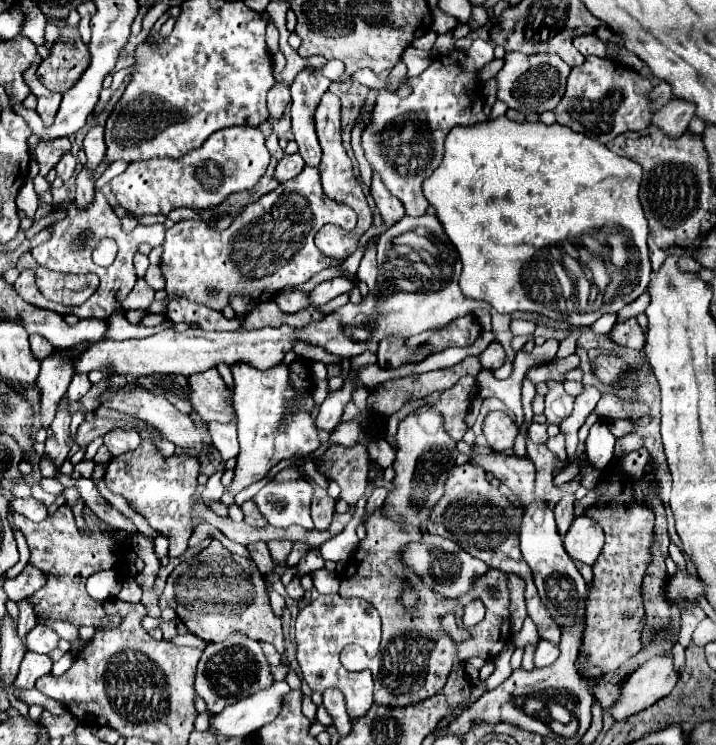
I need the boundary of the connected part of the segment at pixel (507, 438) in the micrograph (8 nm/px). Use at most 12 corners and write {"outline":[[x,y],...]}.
{"outline":[[490,412],[484,436],[492,450],[512,450],[516,422],[506,412]]}

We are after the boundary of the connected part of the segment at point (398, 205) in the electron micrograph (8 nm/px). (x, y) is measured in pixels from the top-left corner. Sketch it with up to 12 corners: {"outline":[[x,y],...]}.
{"outline":[[380,174],[372,176],[370,194],[386,226],[404,216],[402,202],[388,192]]}

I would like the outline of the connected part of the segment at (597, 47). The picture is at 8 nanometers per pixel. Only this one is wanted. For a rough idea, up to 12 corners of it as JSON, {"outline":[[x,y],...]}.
{"outline":[[596,34],[578,36],[574,46],[584,56],[606,58]]}

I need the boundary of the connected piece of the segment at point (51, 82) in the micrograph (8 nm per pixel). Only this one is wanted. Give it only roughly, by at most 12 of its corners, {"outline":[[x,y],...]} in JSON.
{"outline":[[48,18],[60,40],[36,74],[44,86],[64,94],[90,64],[78,28]]}

